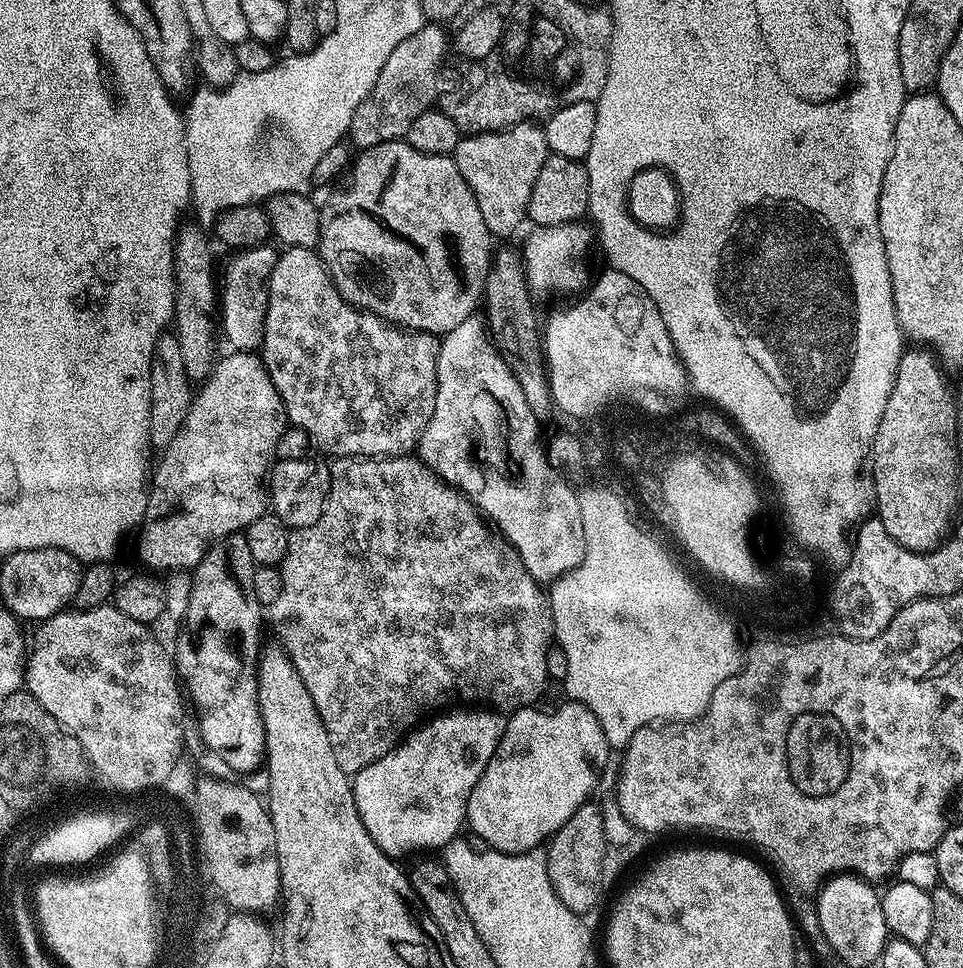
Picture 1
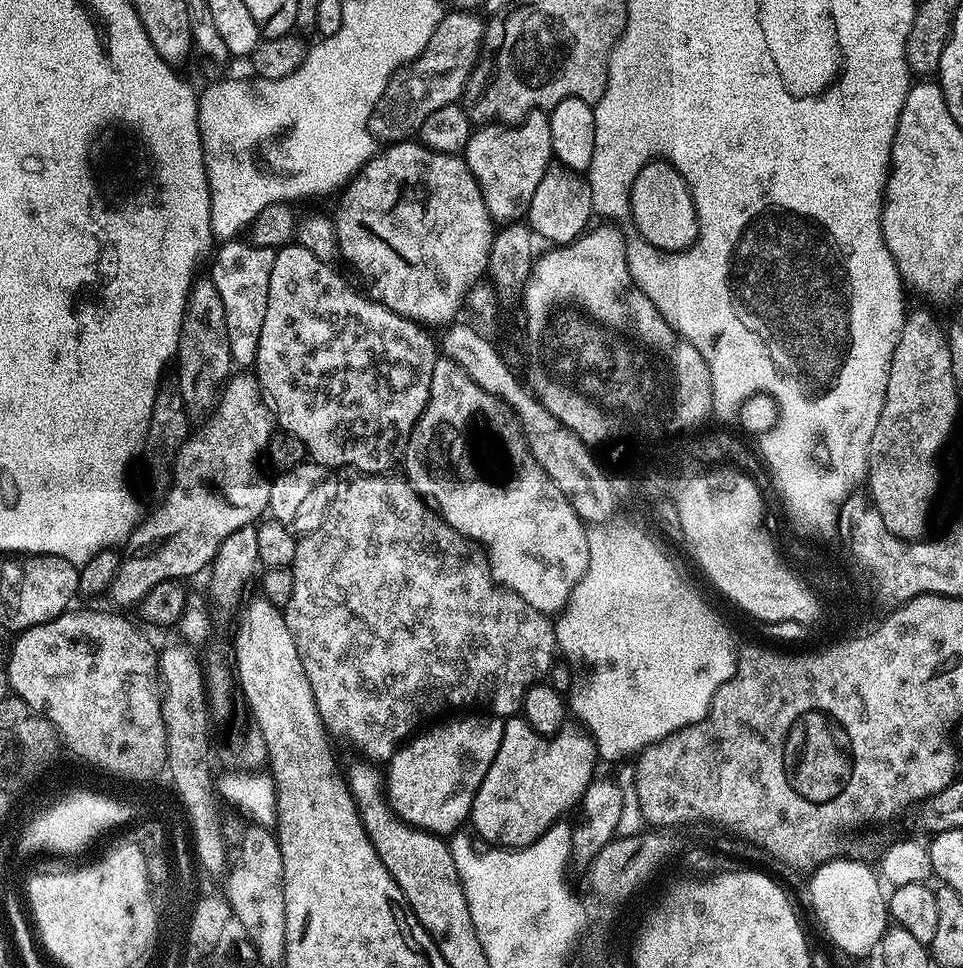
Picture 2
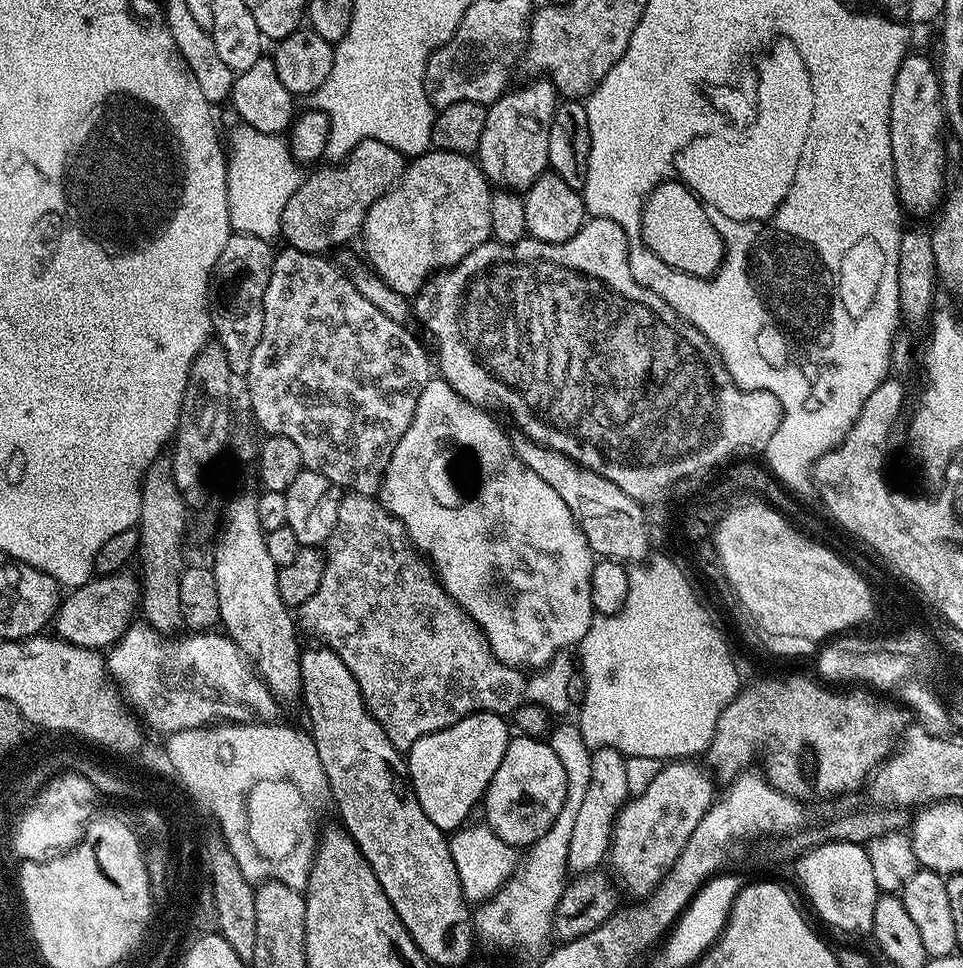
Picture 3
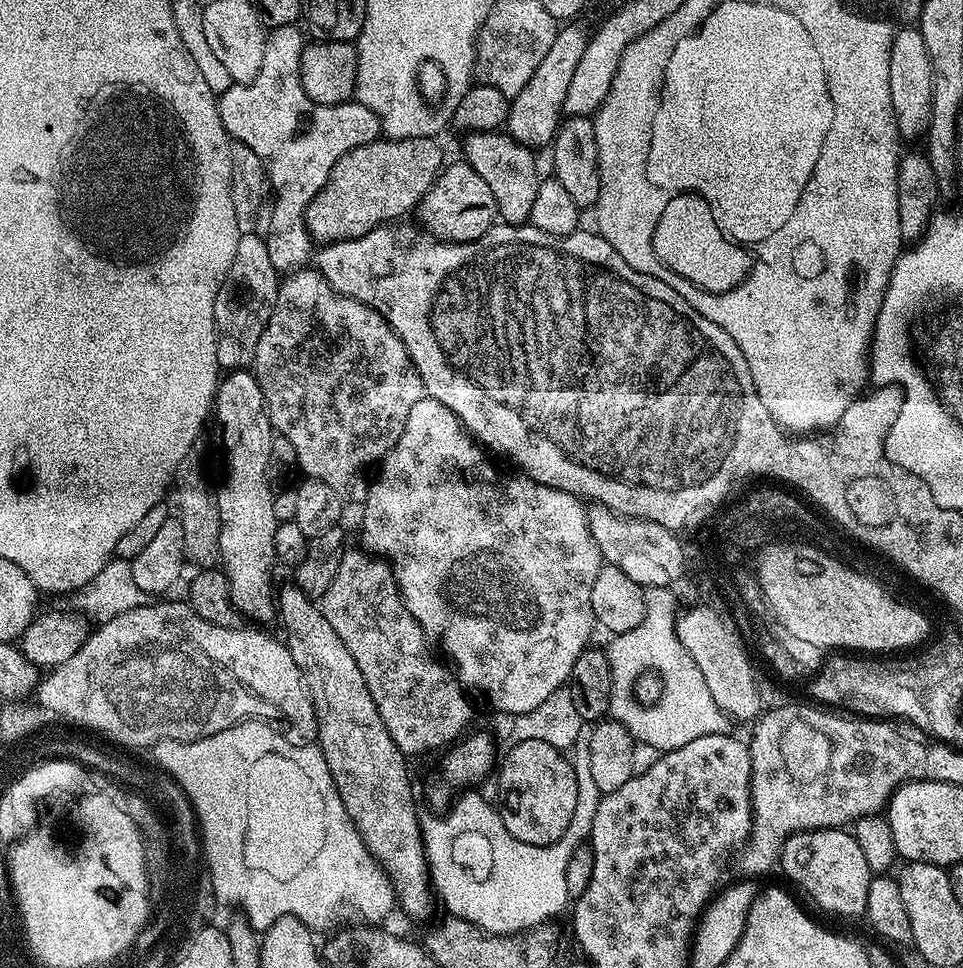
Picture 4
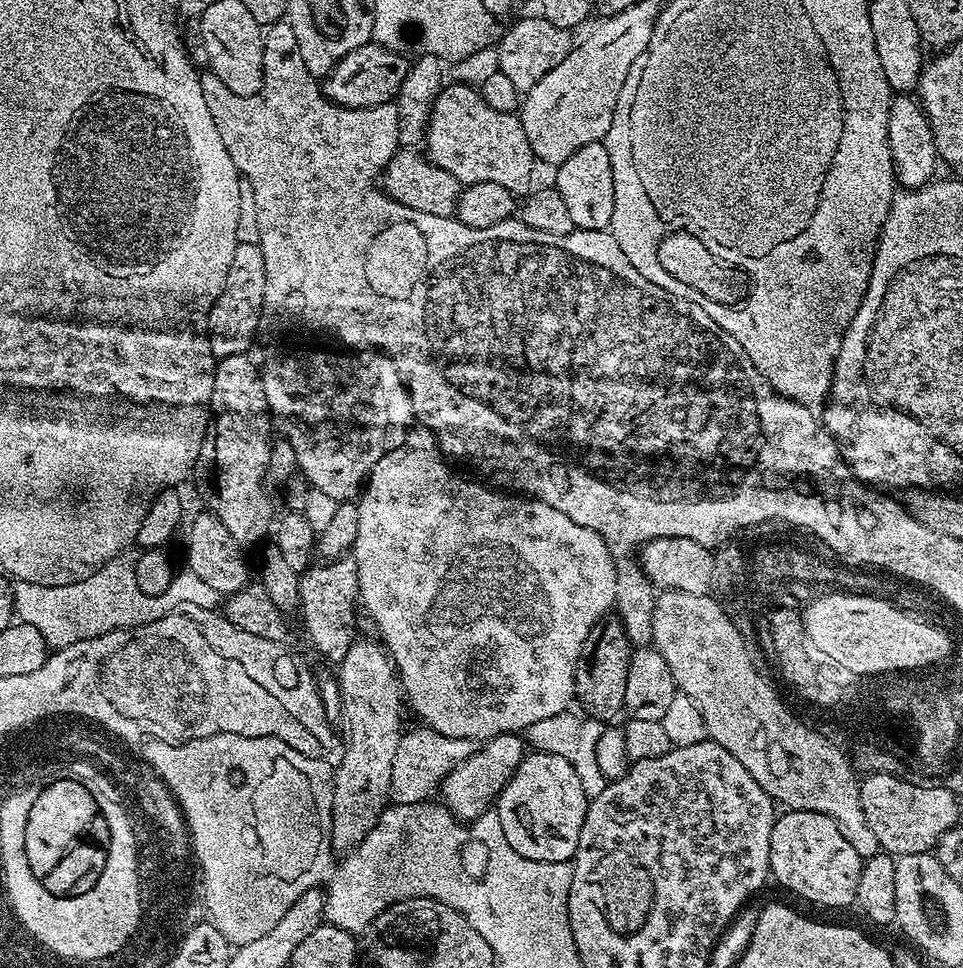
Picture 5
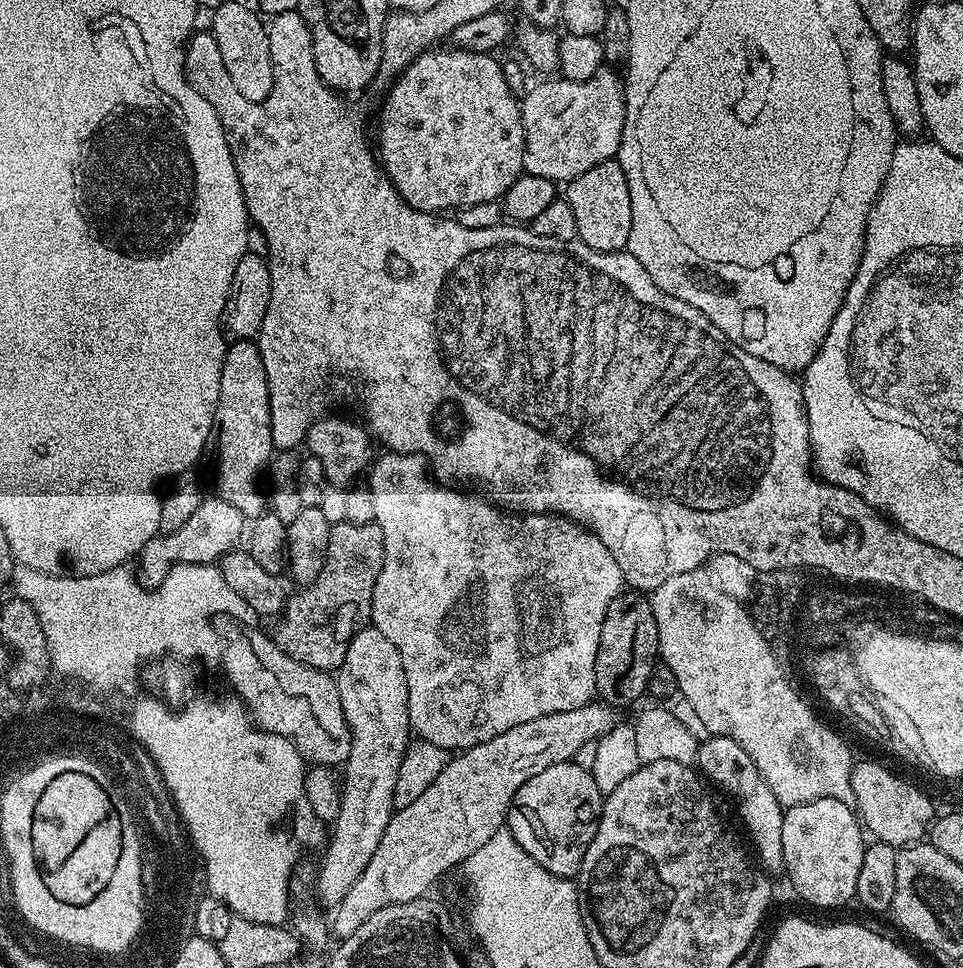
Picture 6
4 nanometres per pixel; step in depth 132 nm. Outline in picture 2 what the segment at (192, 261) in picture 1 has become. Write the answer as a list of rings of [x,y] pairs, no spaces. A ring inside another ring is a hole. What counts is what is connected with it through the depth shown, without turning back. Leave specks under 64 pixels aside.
[[[197,279],[192,286],[186,314],[182,318],[175,363],[180,364],[178,391],[189,421],[207,421],[216,411],[216,406],[220,403],[220,393],[224,391],[225,384],[234,372],[230,334],[226,330],[226,310],[222,310],[222,298],[218,298],[218,290],[211,279]]]

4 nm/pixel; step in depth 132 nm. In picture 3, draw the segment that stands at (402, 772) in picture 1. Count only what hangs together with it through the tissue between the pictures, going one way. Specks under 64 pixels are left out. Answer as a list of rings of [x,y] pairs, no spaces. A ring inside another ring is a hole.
[[[475,712],[454,722],[454,726],[446,726],[446,730],[418,738],[418,742],[408,748],[408,780],[414,794],[430,822],[445,834],[465,827],[476,804],[483,801],[490,778],[494,778],[494,770],[502,763],[502,754],[506,754],[510,739],[508,728],[510,730],[510,724],[505,717],[493,712]]]

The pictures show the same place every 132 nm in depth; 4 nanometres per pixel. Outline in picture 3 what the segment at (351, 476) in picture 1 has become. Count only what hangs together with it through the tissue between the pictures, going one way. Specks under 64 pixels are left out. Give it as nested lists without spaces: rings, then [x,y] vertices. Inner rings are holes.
[[[355,494],[341,495],[338,506],[338,522],[330,534],[323,553],[326,570],[322,574],[322,583],[318,585],[315,594],[298,609],[299,627],[303,631],[305,628],[310,635],[317,636],[320,639],[317,641],[323,647],[329,648],[334,654],[338,654],[338,658],[342,658],[342,662],[346,662],[350,674],[354,674],[354,678],[362,690],[362,698],[366,702],[370,714],[384,727],[386,738],[390,738],[390,742],[397,750],[407,753],[408,748],[414,746],[414,742],[418,742],[418,738],[422,738],[426,734],[434,734],[438,730],[446,730],[446,726],[454,726],[454,722],[458,722],[475,712],[493,712],[508,718],[520,707],[525,699],[525,673],[521,669],[504,664],[492,653],[492,647],[488,645],[488,640],[474,622],[474,618],[470,618],[468,611],[462,606],[458,606],[458,602],[454,602],[454,598],[450,598],[448,591],[440,584],[440,577],[436,575],[432,565],[412,543],[407,530],[402,526],[402,522],[390,515],[388,509],[379,499]]]

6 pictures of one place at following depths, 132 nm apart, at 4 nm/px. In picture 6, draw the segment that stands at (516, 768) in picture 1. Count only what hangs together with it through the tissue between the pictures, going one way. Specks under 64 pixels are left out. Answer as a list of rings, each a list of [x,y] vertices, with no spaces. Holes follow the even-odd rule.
[[[575,762],[555,764],[542,770],[542,774],[534,774],[534,778],[530,778],[530,782],[526,782],[526,786],[522,786],[518,794],[514,794],[512,805],[508,807],[506,827],[514,834],[518,846],[522,846],[522,850],[526,850],[526,854],[530,854],[530,858],[534,858],[538,866],[550,870],[550,874],[555,876],[572,878],[579,873],[586,846],[590,846],[596,833],[601,803],[602,795],[595,785],[591,771],[581,768]]]

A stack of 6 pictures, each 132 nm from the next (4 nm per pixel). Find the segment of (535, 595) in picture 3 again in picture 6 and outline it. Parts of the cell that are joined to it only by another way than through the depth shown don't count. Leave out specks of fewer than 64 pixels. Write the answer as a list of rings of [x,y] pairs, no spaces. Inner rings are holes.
[[[415,452],[383,453],[385,456],[371,465],[372,477],[366,486],[372,491],[374,522],[382,530],[384,561],[376,579],[372,595],[371,623],[394,644],[402,660],[408,691],[408,722],[411,731],[419,739],[445,750],[463,750],[475,744],[490,742],[522,722],[542,718],[542,714],[558,714],[562,710],[574,710],[583,704],[593,703],[597,695],[595,666],[598,658],[598,642],[606,610],[615,596],[625,587],[622,570],[614,562],[614,554],[602,546],[602,542],[588,529],[580,527],[575,520],[559,514],[517,514],[505,510],[487,499],[452,486],[437,482],[428,461]]]

